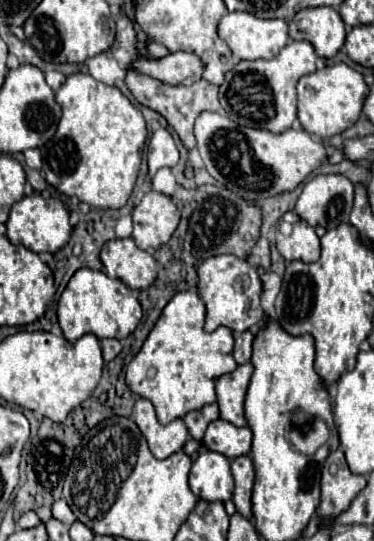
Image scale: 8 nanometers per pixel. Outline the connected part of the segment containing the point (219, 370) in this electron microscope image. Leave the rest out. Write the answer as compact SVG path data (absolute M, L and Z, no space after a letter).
M177 292L163 308L161 318L145 338L139 354L127 366L127 386L133 394L153 402L157 420L169 424L191 410L215 402L215 382L219 376L237 368L233 358L233 332L217 328L213 334L203 330L205 304L197 292Z

